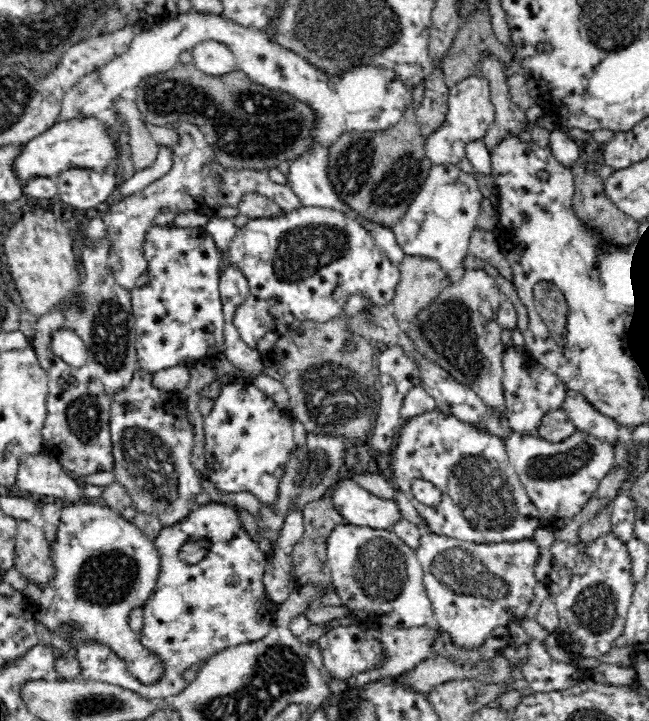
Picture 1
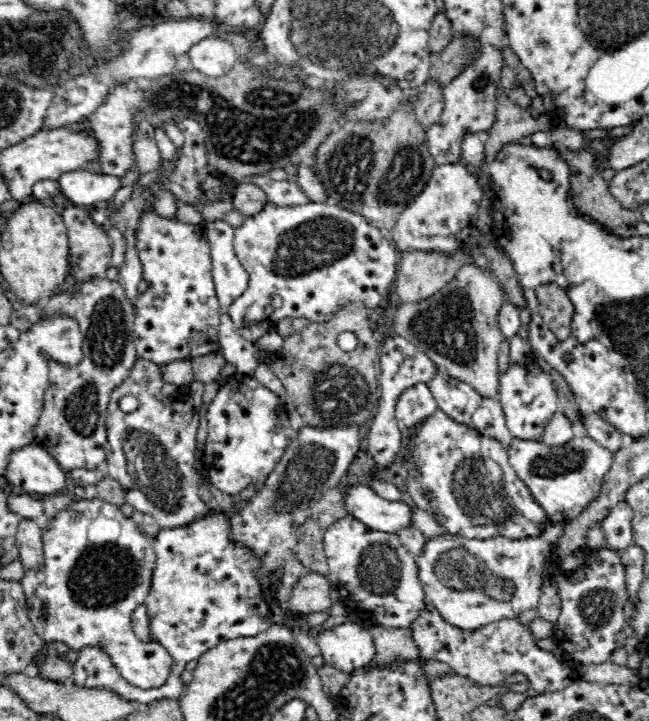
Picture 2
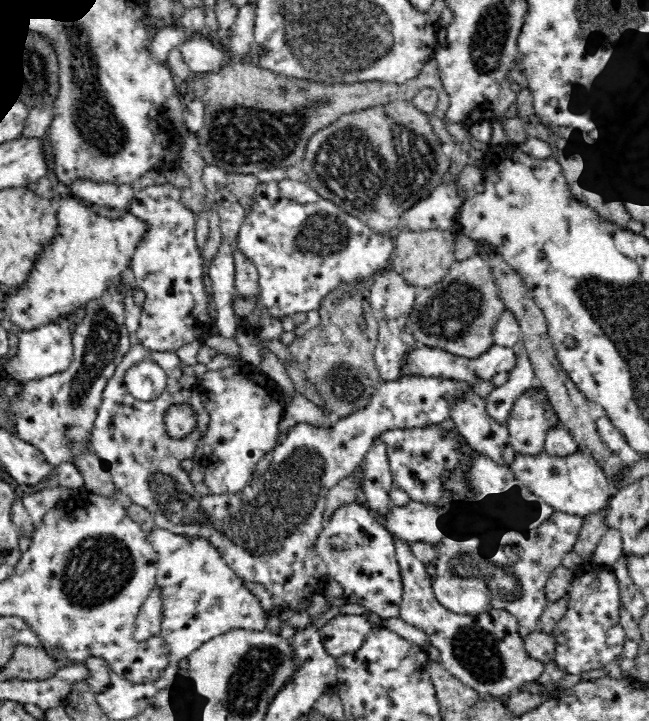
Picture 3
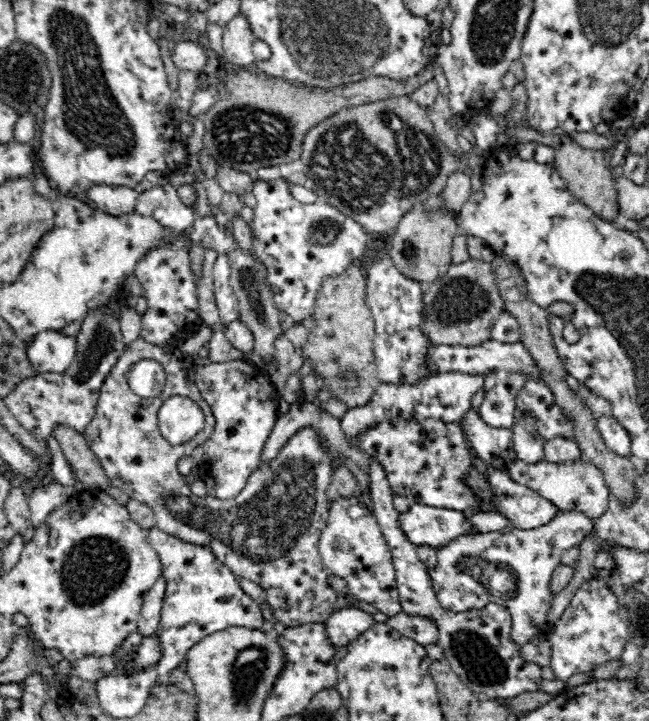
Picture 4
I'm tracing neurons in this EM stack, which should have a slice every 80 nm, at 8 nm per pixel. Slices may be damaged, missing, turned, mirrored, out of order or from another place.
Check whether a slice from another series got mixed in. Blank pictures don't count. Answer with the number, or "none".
none

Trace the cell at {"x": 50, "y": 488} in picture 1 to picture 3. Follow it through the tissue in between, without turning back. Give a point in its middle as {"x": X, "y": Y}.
{"x": 23, "y": 461}

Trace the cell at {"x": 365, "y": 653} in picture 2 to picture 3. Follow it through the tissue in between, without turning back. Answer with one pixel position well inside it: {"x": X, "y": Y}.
{"x": 344, "y": 635}

